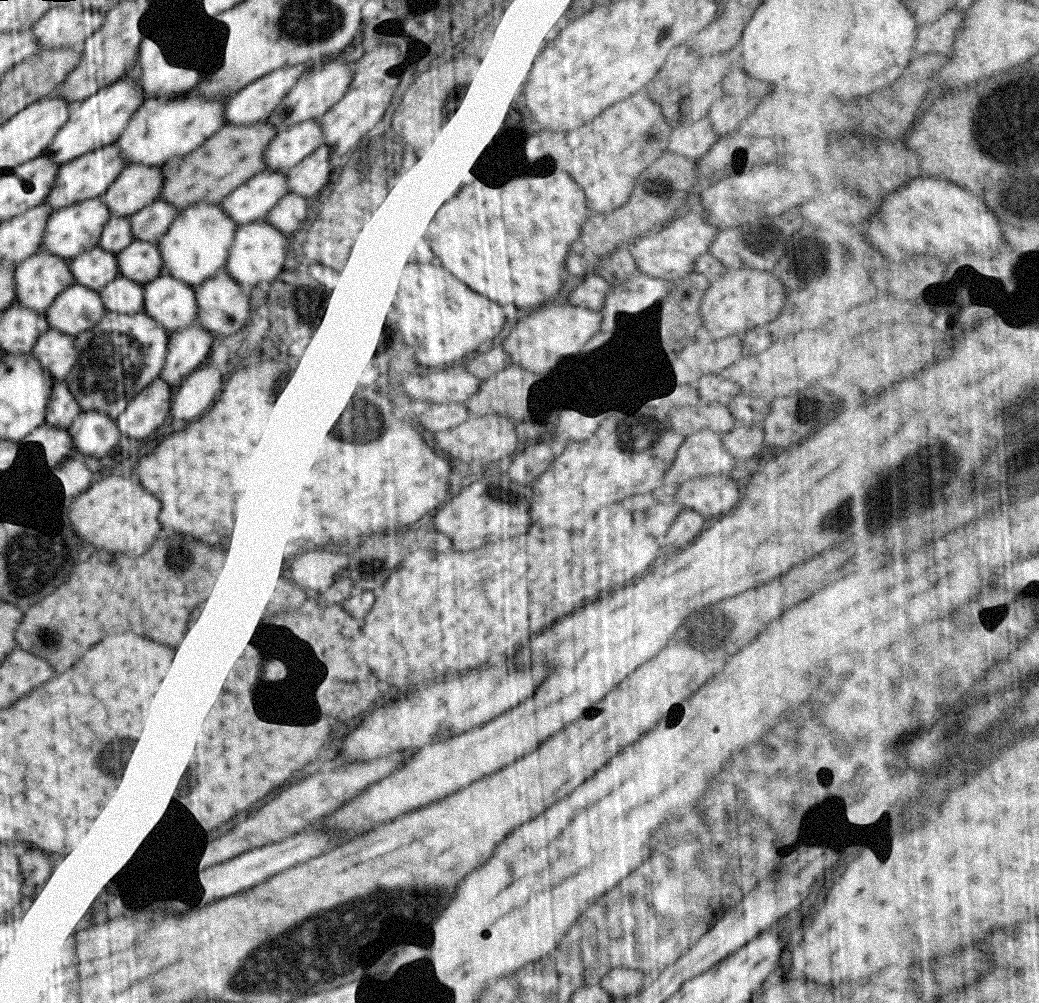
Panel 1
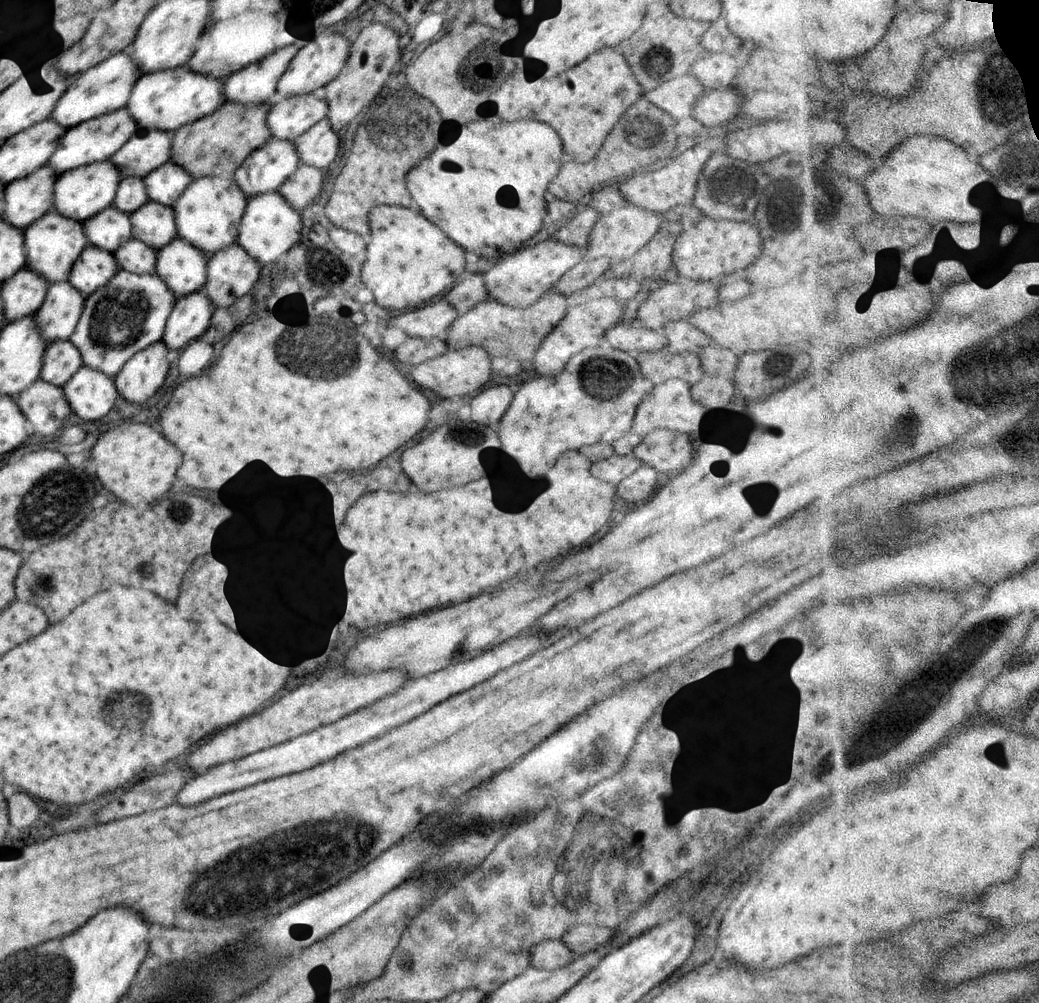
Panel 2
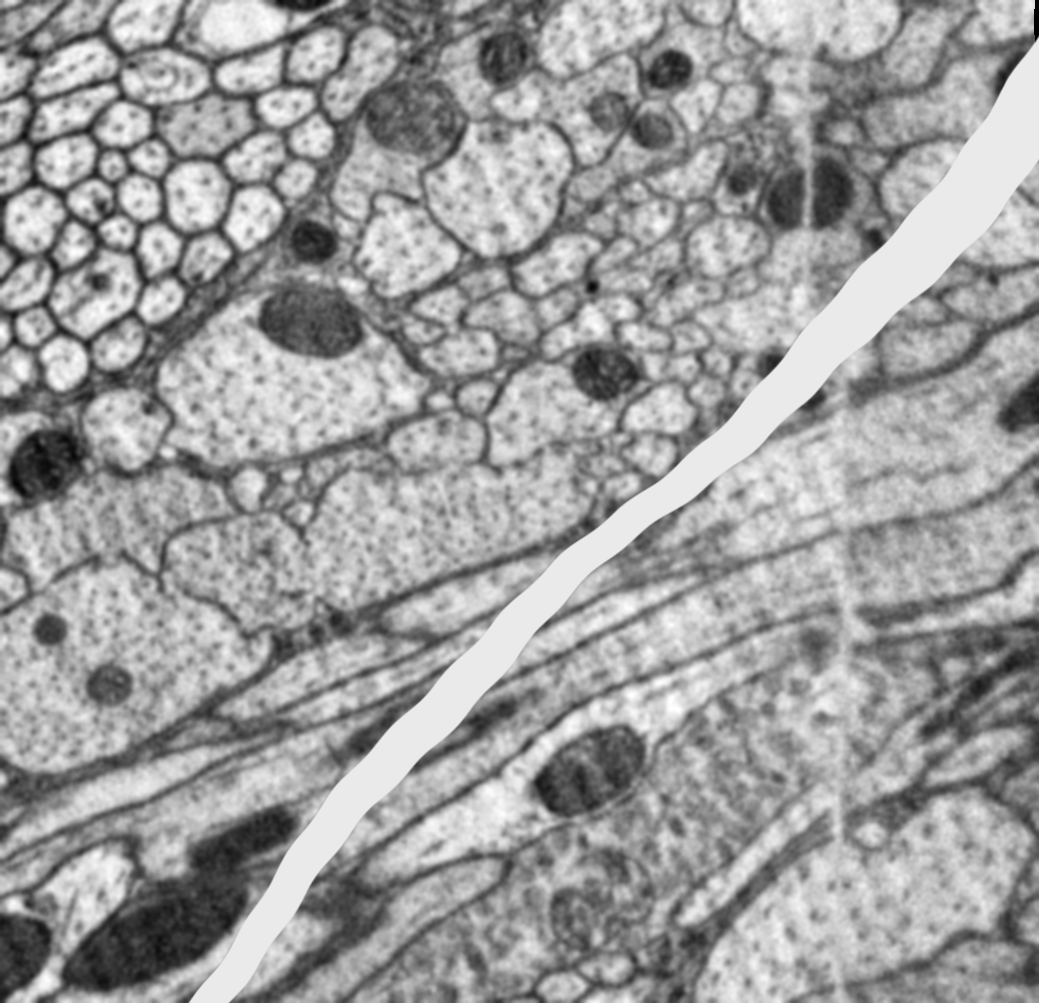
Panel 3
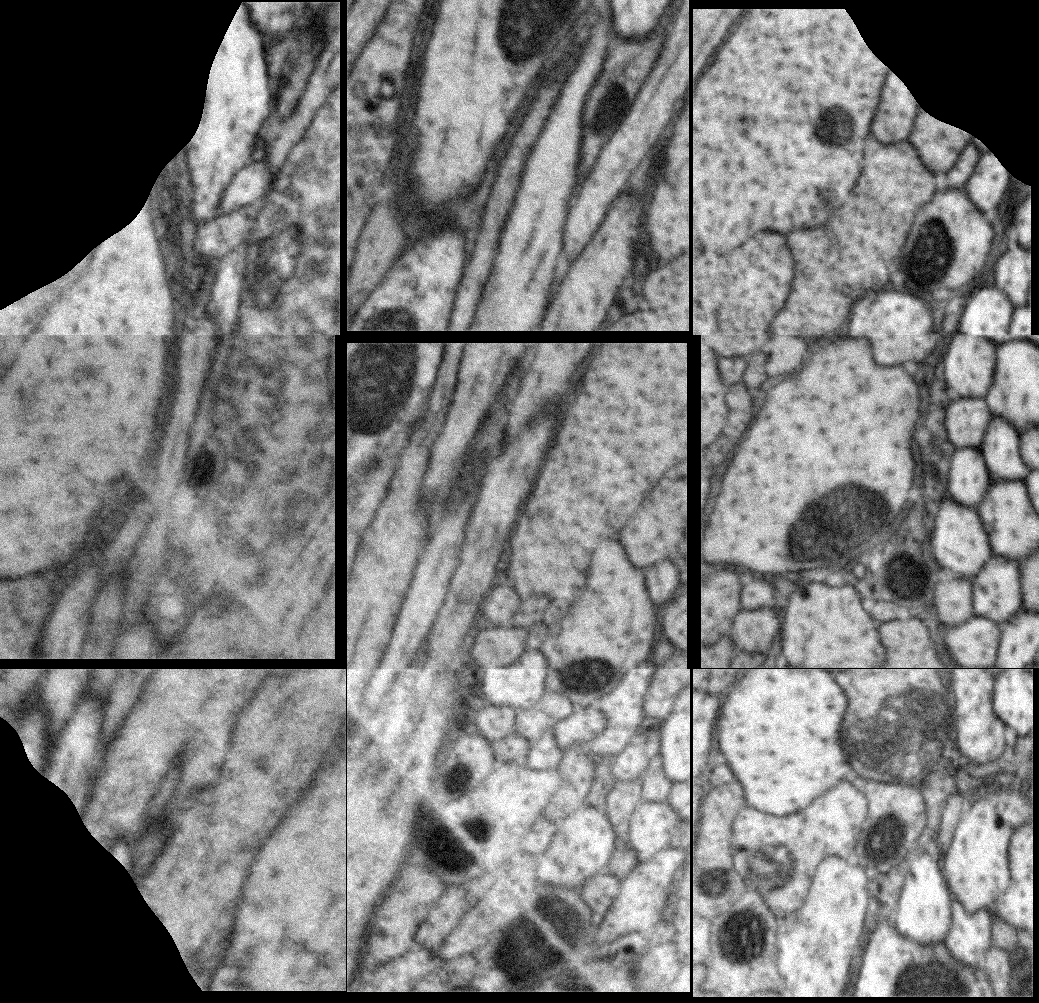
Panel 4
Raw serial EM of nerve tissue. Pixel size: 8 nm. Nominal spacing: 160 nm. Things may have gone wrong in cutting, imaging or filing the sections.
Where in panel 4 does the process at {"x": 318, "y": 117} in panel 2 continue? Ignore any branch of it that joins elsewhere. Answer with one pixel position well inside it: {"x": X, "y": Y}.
{"x": 1020, "y": 636}

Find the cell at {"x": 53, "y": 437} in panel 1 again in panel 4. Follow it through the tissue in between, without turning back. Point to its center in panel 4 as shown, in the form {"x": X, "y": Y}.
{"x": 1015, "y": 270}

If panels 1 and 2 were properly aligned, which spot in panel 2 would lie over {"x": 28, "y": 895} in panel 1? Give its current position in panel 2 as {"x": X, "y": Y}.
{"x": 15, "y": 836}

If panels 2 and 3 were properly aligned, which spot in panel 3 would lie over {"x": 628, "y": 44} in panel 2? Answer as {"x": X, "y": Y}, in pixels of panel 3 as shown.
{"x": 645, "y": 44}

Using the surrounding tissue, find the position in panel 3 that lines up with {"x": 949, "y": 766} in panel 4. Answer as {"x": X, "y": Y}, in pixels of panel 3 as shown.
{"x": 400, "y": 65}

